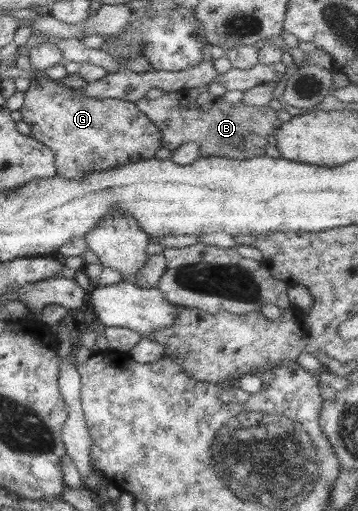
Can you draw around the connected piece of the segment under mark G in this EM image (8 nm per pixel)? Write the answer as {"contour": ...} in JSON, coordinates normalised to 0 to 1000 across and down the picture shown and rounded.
{"contour":[[[128,147],[89,153],[53,217],[64,239],[87,252],[87,266],[151,297],[159,342],[176,350],[235,350],[260,337],[299,335],[352,319],[430,309],[453,290],[450,256],[374,200],[355,194],[235,190],[223,186],[223,174],[196,172]]]}

